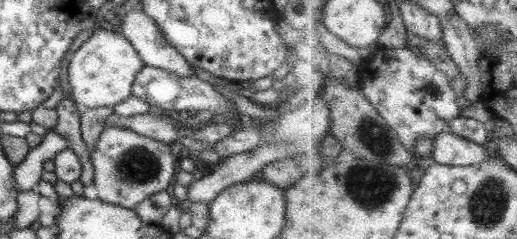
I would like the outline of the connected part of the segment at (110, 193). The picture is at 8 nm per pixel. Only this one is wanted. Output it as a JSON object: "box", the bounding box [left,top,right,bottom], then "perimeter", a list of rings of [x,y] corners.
{"box":[90,126,174,210],"perimeter":[[[116,126],[103,129],[97,138],[96,145],[94,145],[93,153],[90,154],[90,162],[94,169],[92,184],[97,190],[97,199],[131,210],[136,203],[151,193],[166,189],[170,181],[174,179],[173,161],[171,154],[169,154],[169,148],[161,141],[143,137],[131,129],[121,129]]]}

